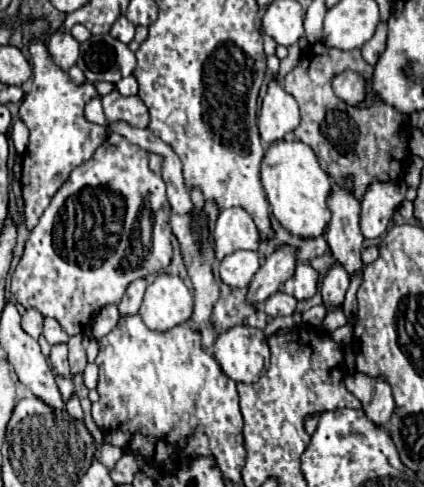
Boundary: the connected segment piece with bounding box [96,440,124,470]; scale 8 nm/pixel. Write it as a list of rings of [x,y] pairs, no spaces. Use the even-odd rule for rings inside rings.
[[[102,442],[102,446],[100,446],[100,450],[98,450],[98,454],[96,454],[96,458],[108,468],[108,470],[112,470],[114,468],[114,464],[122,458],[122,448],[118,448],[118,446],[114,446],[114,444],[110,444],[110,442]]]

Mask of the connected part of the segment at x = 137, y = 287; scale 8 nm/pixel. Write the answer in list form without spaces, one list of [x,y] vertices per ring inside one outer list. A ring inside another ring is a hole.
[[[138,278],[138,280],[134,280],[134,282],[126,288],[126,294],[124,294],[122,302],[118,304],[118,310],[120,310],[122,316],[128,316],[128,314],[132,314],[132,312],[138,314],[138,308],[140,308],[140,304],[142,304],[142,296],[144,296],[144,290],[146,290],[148,282],[150,282],[148,278]]]

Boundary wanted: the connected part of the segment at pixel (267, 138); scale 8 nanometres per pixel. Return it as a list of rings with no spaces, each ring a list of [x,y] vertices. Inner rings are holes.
[[[272,78],[268,82],[268,90],[258,116],[262,140],[266,144],[282,140],[296,128],[296,124],[300,124],[300,112],[294,96],[282,88],[282,82],[278,78]]]

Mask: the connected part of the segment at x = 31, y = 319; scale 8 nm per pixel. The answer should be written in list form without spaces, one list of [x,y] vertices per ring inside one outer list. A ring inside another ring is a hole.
[[[28,308],[22,314],[22,328],[32,338],[38,338],[42,334],[42,314],[36,308]]]

